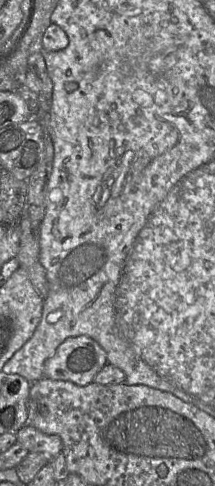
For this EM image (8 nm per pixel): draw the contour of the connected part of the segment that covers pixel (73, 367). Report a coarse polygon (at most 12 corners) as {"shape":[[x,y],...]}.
{"shape":[[87,335],[69,337],[44,377],[85,386],[108,363]]}

